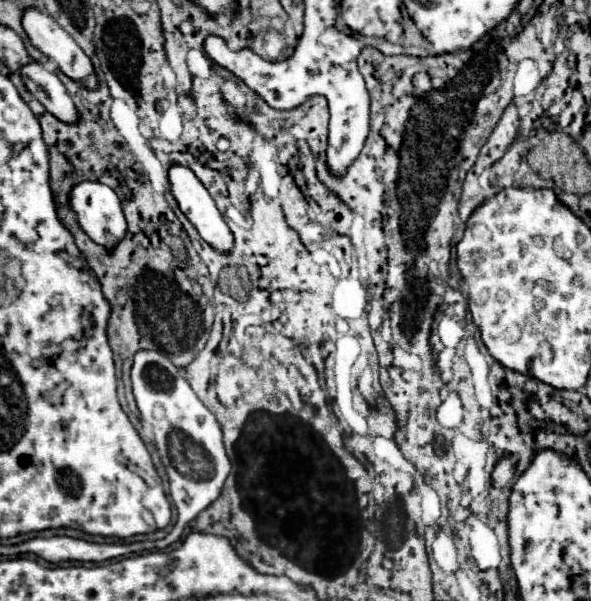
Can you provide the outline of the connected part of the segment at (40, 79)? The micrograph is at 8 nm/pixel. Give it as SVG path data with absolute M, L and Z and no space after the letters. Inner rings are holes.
M30 62L20 70L22 82L44 108L66 124L78 122L78 110L60 78L38 62Z

